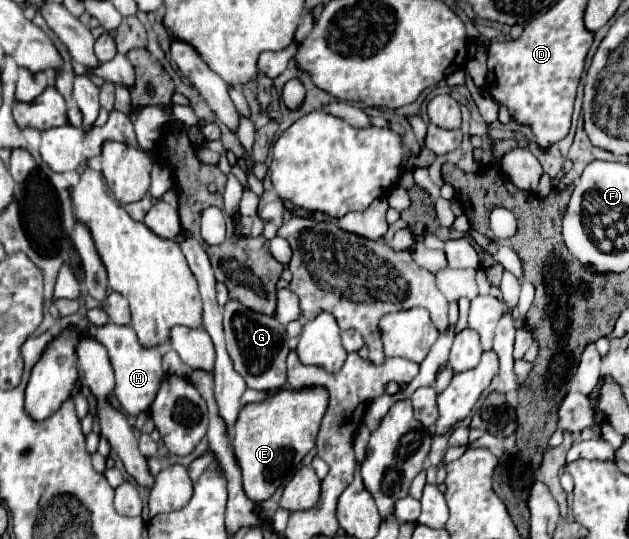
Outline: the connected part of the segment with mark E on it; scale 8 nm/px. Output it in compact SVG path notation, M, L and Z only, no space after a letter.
M311 386L303 390L283 388L265 402L247 404L241 408L231 444L243 474L243 490L251 502L261 504L269 500L277 486L283 484L291 470L295 470L303 456L315 446L327 402L327 390L321 386Z

